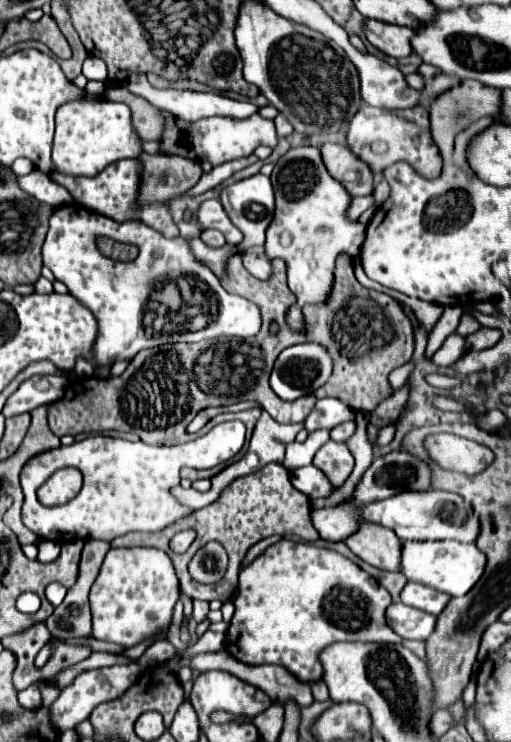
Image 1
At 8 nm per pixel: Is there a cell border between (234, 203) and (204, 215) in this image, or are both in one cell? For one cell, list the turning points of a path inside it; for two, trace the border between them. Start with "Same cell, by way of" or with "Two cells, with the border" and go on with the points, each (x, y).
Two cells, with the border (220, 199), (229, 219), (243, 232), (244, 241), (239, 247)

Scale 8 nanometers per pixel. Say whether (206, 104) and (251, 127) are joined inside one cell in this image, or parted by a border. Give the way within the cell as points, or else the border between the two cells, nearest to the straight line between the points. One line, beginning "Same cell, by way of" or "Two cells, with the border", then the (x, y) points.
Two cells, with the border (163, 113), (169, 112), (179, 119), (187, 120), (187, 123), (196, 123), (201, 119), (209, 117), (230, 117), (231, 119), (243, 120), (259, 112)

